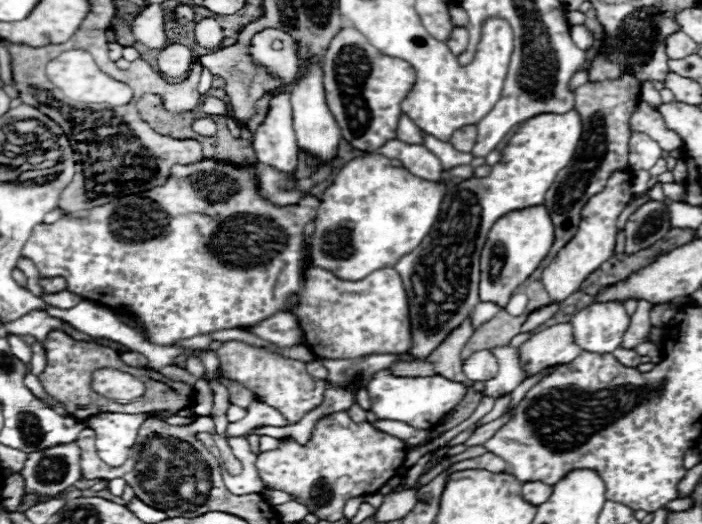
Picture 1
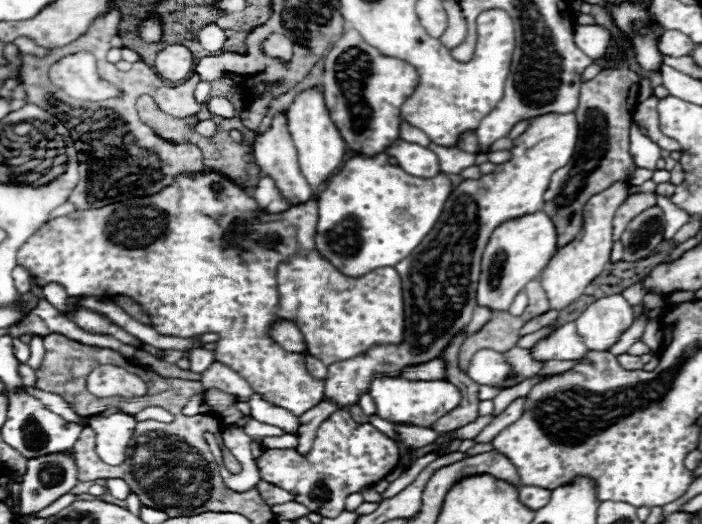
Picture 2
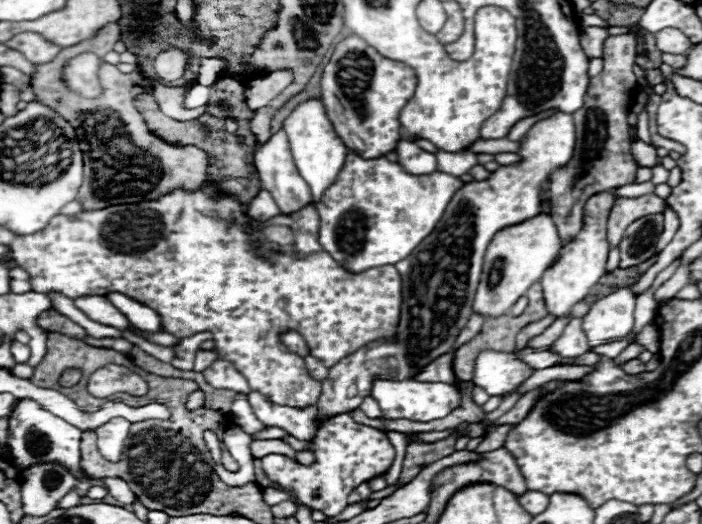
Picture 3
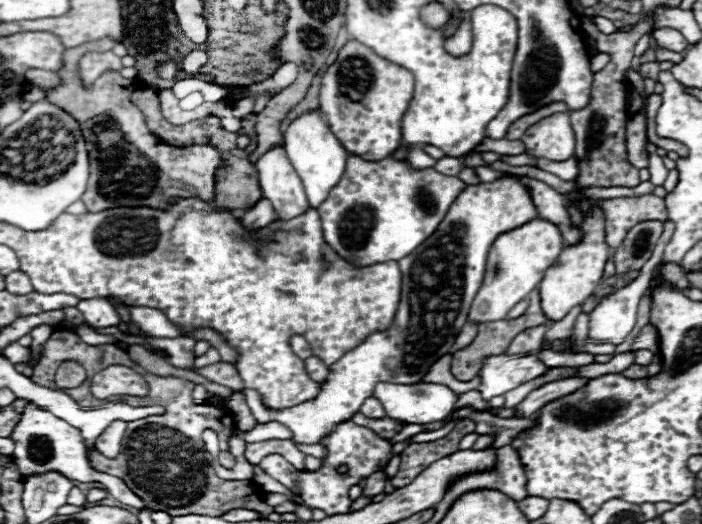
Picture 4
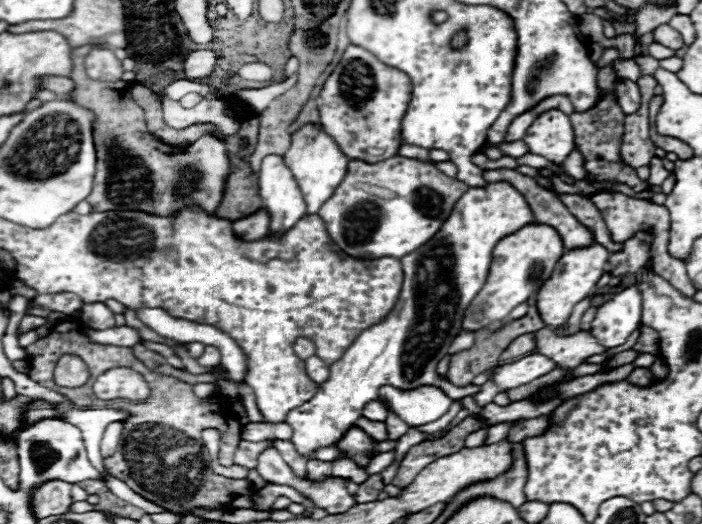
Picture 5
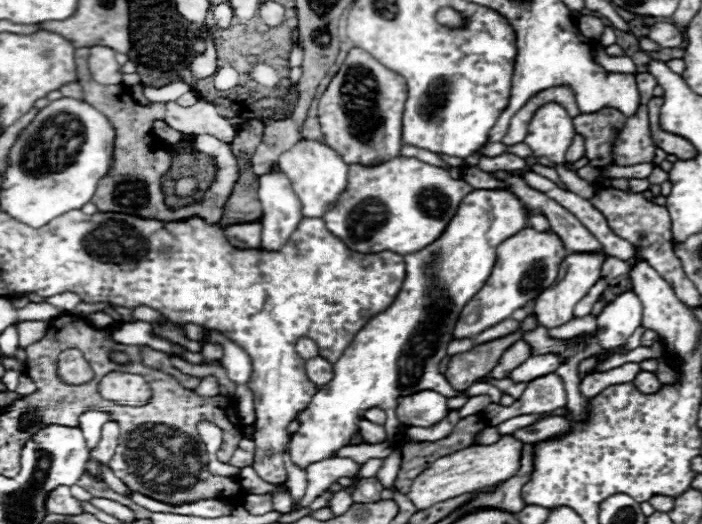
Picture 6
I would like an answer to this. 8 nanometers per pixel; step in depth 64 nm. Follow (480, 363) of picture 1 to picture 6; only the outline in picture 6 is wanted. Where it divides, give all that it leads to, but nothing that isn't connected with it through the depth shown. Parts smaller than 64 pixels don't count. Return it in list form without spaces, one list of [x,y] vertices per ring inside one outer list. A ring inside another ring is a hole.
[[[542,354],[542,356],[530,356],[524,364],[520,364],[520,368],[512,370],[510,378],[514,382],[528,382],[534,380],[538,376],[544,376],[548,372],[558,370],[558,366],[562,364],[562,358],[558,354]],[[472,396],[472,398],[460,408],[460,416],[466,418],[466,416],[470,416],[470,414],[476,414],[476,412],[484,410],[490,402],[492,402],[492,400],[490,400],[488,396]]]

